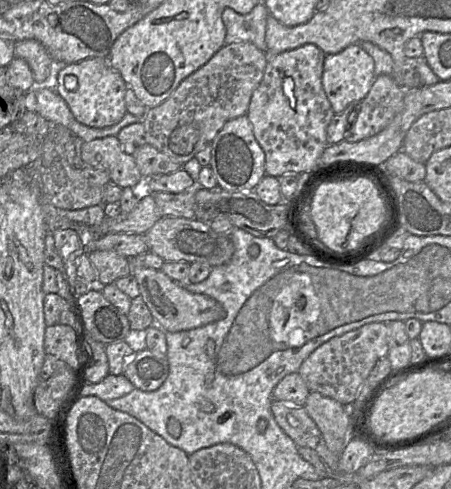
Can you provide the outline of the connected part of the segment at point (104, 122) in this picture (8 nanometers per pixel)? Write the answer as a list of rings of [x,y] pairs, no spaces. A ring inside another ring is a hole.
[[[94,57],[62,65],[57,71],[56,92],[66,101],[76,120],[86,126],[105,128],[117,124],[127,113],[125,93],[127,84],[114,70],[107,58]],[[74,75],[78,81],[75,91],[65,88],[65,78]]]

